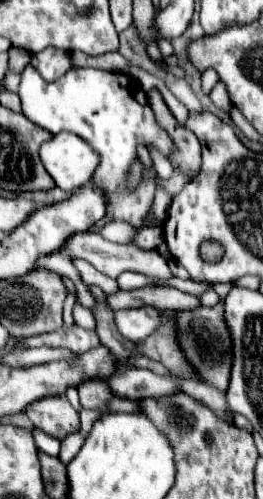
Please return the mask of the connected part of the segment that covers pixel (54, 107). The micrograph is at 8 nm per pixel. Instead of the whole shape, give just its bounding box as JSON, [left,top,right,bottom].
[18,63,176,227]

